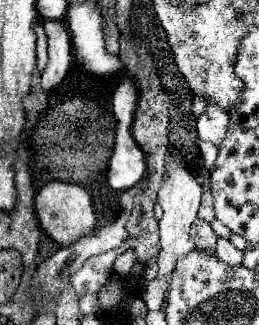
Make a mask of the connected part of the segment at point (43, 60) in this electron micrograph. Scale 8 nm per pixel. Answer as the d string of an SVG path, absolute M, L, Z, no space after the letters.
M35 24L37 32L37 72L41 72L47 66L47 34L43 30L43 24Z

